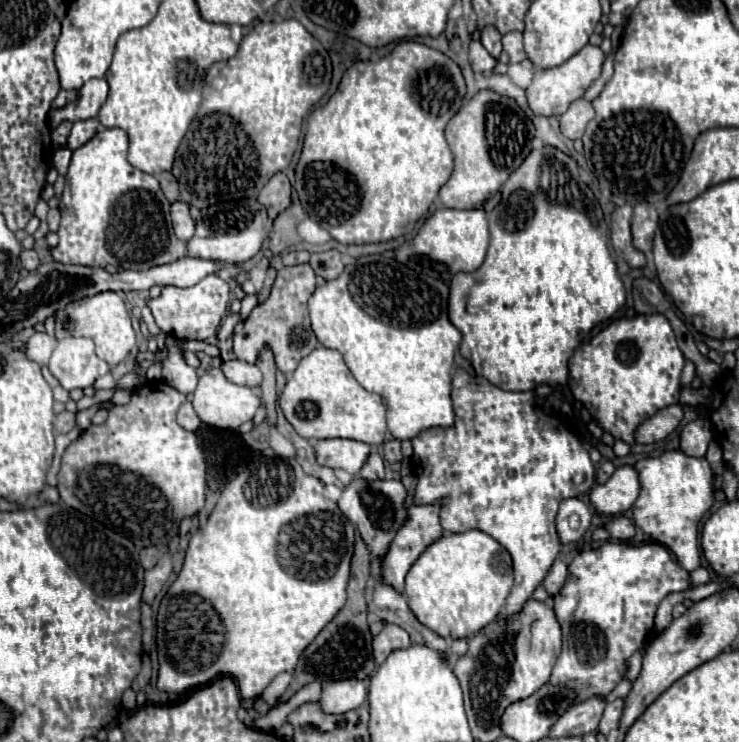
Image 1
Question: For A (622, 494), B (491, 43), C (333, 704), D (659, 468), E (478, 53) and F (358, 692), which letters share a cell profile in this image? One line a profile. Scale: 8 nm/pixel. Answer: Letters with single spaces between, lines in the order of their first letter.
A
B
C F
D
E

